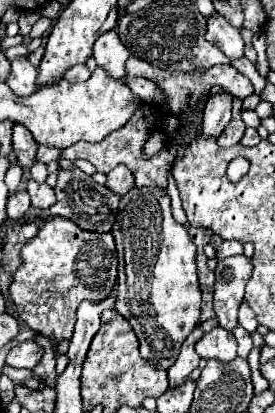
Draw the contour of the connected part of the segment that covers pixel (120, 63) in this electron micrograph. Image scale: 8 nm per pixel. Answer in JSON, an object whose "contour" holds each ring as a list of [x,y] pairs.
{"contour":[[[114,29],[102,33],[94,41],[94,59],[96,59],[98,67],[104,67],[112,77],[126,75],[124,69],[126,69],[128,57],[130,57],[130,53],[122,45],[122,41],[118,39],[118,33]]]}

